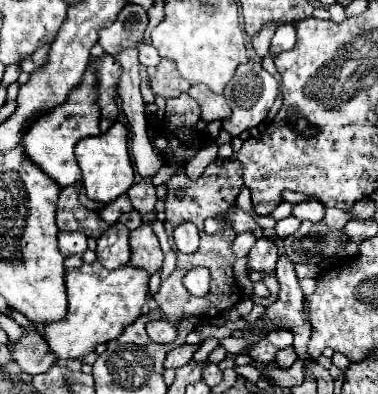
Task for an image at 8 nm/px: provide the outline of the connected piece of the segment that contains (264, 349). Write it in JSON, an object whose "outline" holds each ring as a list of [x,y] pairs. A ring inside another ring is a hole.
{"outline":[[[260,338],[258,342],[250,344],[248,348],[248,356],[256,362],[272,362],[276,358],[276,352],[278,348],[274,348],[266,338]]]}

